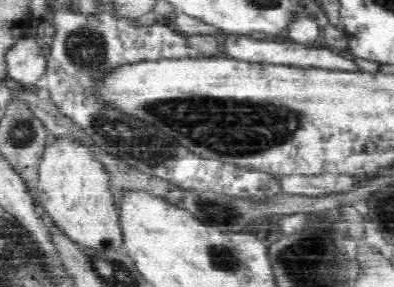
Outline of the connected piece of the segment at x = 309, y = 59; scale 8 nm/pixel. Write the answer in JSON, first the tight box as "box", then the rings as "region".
{"box":[222,35,361,70],"region":[[[227,35],[225,47],[222,49],[225,49],[225,56],[241,61],[330,70],[361,70],[357,69],[357,65],[355,65],[355,62],[351,61],[352,58],[347,53],[337,53],[337,50],[333,53],[327,46],[314,47],[312,45],[295,43],[293,40],[289,40],[289,43],[285,43],[281,41],[267,41],[267,39],[251,39],[251,37],[243,37],[243,35]]]}

